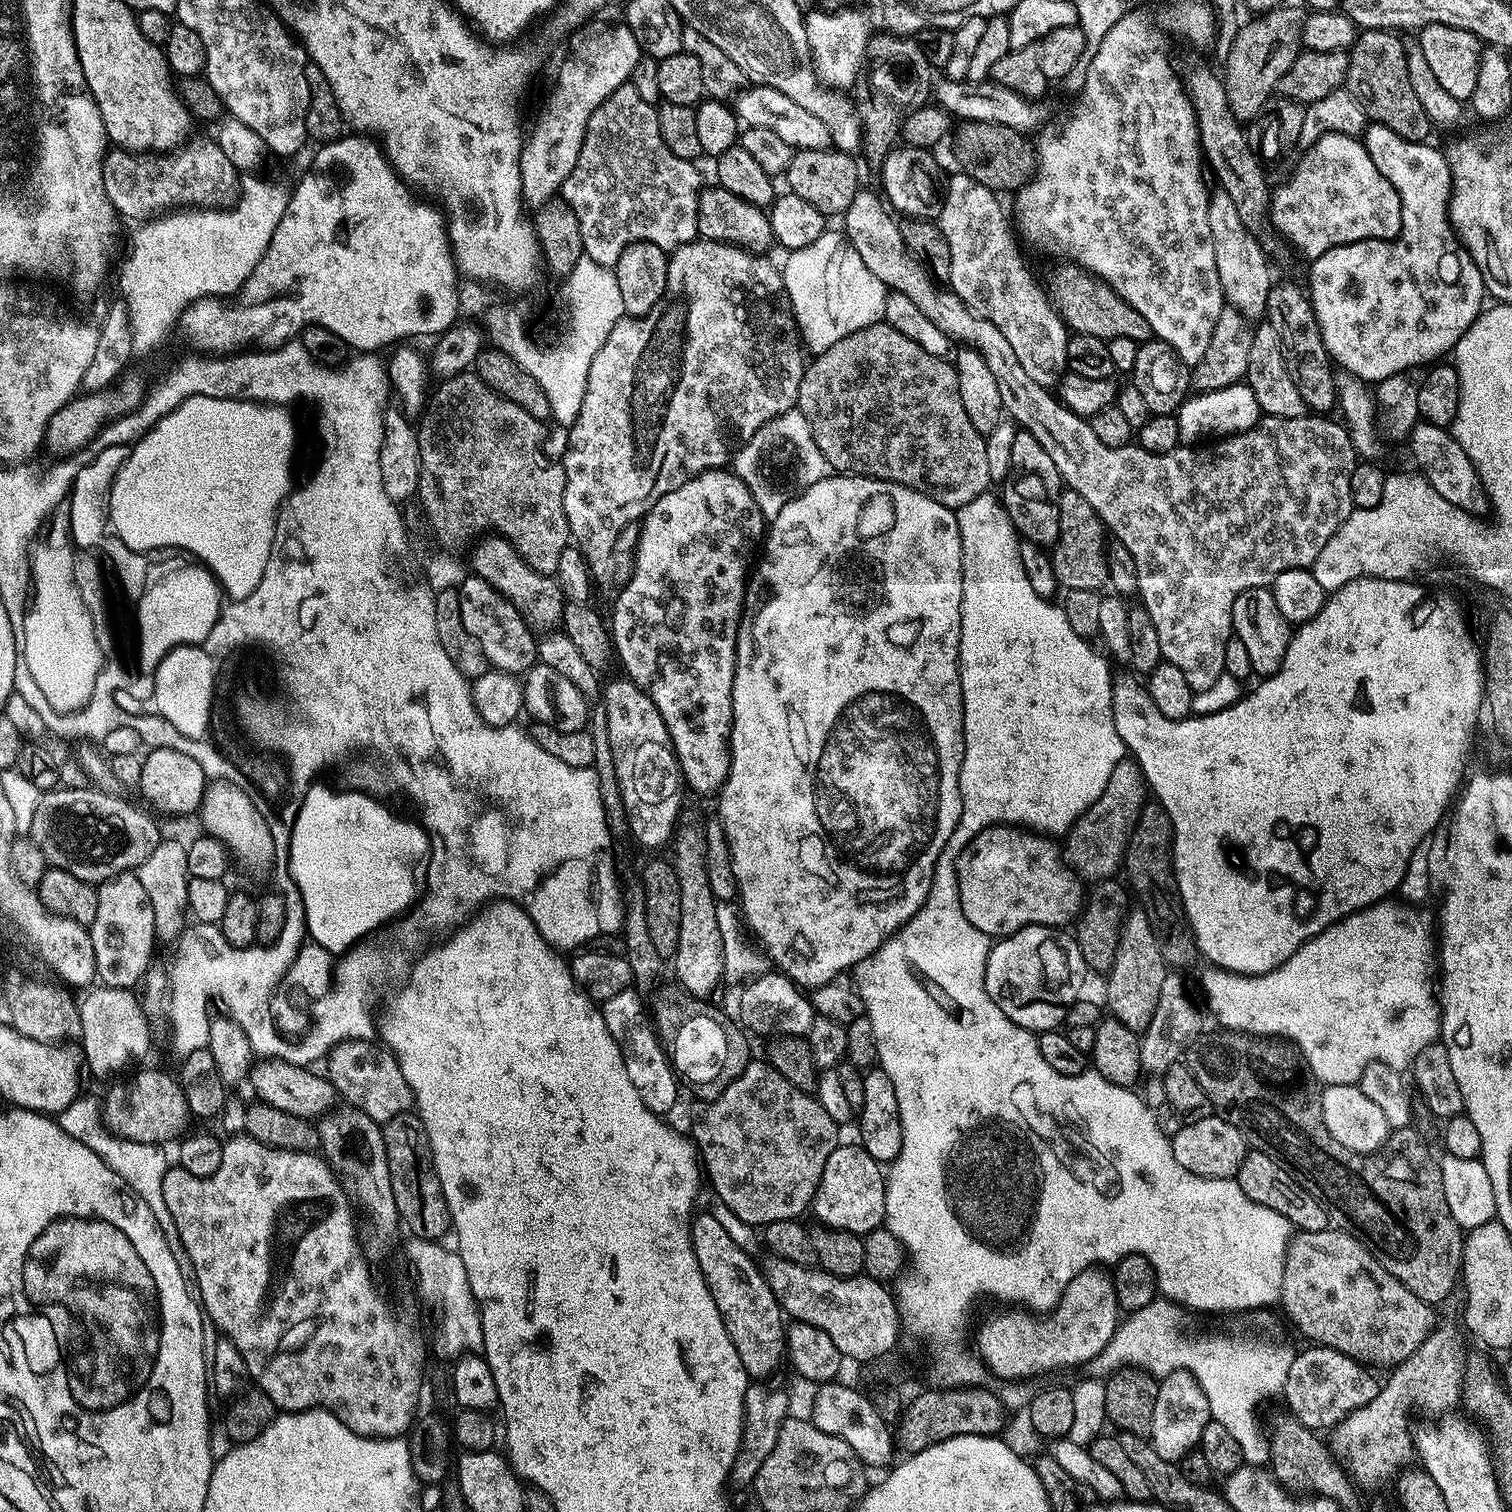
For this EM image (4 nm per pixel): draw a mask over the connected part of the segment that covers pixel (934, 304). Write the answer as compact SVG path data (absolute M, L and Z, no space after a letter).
M867 190L856 192L854 202L850 202L850 206L842 214L842 221L844 220L842 231L854 246L854 250L858 250L862 262L866 262L866 270L870 270L870 274L876 275L878 282L885 284L892 292L906 294L906 298L910 298L910 302L914 302L914 306L918 306L918 310L922 310L922 314L926 314L926 318L930 318L930 322L934 322L934 326L938 326L948 335L949 341L961 342L963 345L977 348L986 358L986 366L990 366L990 371L993 372L994 379L998 382L998 391L1002 393L1002 406L1005 413L1015 420L1023 431L1034 434L1034 438L1038 438L1038 442L1042 442L1046 454L1050 454L1050 458L1054 458L1054 466L1058 466L1061 481L1067 487L1073 488L1078 494L1082 494L1082 498L1086 498L1086 502L1090 502L1090 506L1094 506L1094 510L1100 515L1100 522L1103 527L1109 533L1112 531L1111 535L1114 539L1120 542L1122 546L1126 546L1131 557L1134 558L1134 564L1137 567L1136 592L1140 596L1138 600L1149 612L1150 619L1154 622L1163 659L1169 664L1178 666L1178 670L1182 670L1182 675L1185 676L1186 682L1190 682L1193 693L1210 690L1210 686L1214 686L1214 682L1218 682L1218 678L1225 675L1226 642L1234 635L1232 631L1234 598L1238 598L1238 594L1242 594L1242 590L1271 586L1274 578L1278 578L1278 574L1282 574L1282 570L1290 570L1291 568L1311 569L1312 563L1316 561L1319 552L1322 551L1322 546L1326 546L1326 542L1330 542L1334 530L1338 530L1338 526L1342 526L1344 519L1352 513L1350 478L1358 463L1358 453L1356 447L1352 444L1352 440L1348 437L1347 427L1340 422L1335 424L1334 421L1328 420L1332 418L1325 418L1320 414L1305 414L1298 418L1264 416L1249 432L1238 432L1234 436L1223 437L1219 442L1213 443L1216 444L1213 448L1204 448L1208 446L1177 446L1173 452L1154 454L1147 452L1142 447L1133 446L1131 443L1121 448L1106 446L1094 434L1094 430L1085 417L1074 415L1068 407L1060 403L1053 393L1051 396L1047 392L1049 389L1045 385L1034 382L1034 378L1030 378L1030 374L1026 374L1026 370L1022 370L1022 362L1018 362L1018 357L1015 356L1014 349L1010 347L1010 342L1006 342L1006 337L998 331L998 326L994 326L994 322L983 320L975 312L971 312L956 297L955 292L937 284L928 275L922 265L906 250L906 242L902 242L897 217L890 211L889 205L879 195L877 196L872 192L867 192Z

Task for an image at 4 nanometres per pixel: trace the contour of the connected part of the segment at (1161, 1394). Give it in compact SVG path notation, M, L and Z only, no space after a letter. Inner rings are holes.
M1171 1372L1158 1383L1158 1402L1154 1402L1154 1418L1150 1439L1154 1450L1162 1458L1178 1462L1187 1452L1193 1451L1212 1419L1212 1401L1206 1398L1200 1383L1189 1372Z

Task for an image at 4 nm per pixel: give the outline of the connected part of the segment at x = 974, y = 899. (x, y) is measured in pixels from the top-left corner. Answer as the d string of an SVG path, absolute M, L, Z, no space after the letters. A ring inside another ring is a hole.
M1019 826L982 830L956 860L962 914L982 934L1003 938L1026 926L1068 926L1082 909L1081 881L1068 867L1061 849L1047 835Z

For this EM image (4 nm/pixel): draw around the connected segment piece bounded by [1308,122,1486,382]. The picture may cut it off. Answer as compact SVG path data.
M1375 122L1369 123L1366 131L1363 133L1362 142L1370 154L1370 159L1374 161L1374 166L1378 166L1381 174L1387 180L1392 181L1394 190L1398 194L1400 205L1402 206L1400 233L1396 235L1395 240L1363 240L1362 242L1354 242L1353 244L1326 250L1326 254L1317 256L1311 261L1312 274L1308 282L1312 286L1312 288L1310 287L1312 309L1318 318L1322 342L1326 346L1329 357L1337 365L1340 363L1348 371L1347 375L1349 377L1365 382L1379 382L1399 372L1407 373L1409 370L1412 370L1408 368L1416 368L1419 364L1424 364L1423 366L1429 365L1431 362L1437 361L1440 358L1438 356L1442 355L1443 352L1451 353L1455 349L1456 343L1464 337L1464 331L1480 315L1482 305L1485 303L1483 300L1486 300L1486 293L1484 283L1482 282L1482 274L1478 270L1472 255L1461 243L1460 237L1453 227L1452 219L1448 216L1448 204L1452 201L1452 175L1450 174L1447 155L1443 151L1439 152L1438 149L1431 148L1431 143L1407 140L1398 134L1394 134L1394 130L1390 130L1386 126Z

